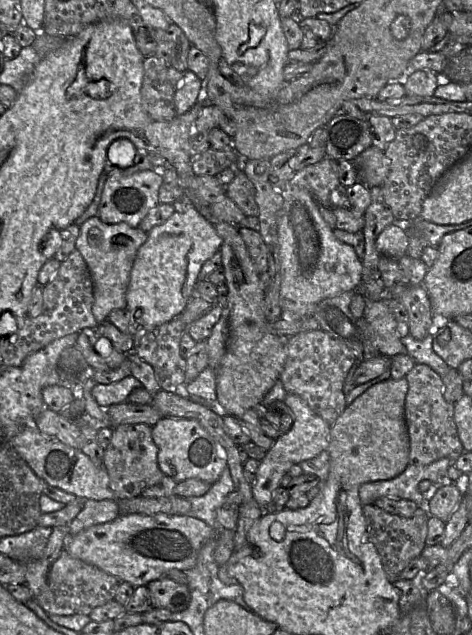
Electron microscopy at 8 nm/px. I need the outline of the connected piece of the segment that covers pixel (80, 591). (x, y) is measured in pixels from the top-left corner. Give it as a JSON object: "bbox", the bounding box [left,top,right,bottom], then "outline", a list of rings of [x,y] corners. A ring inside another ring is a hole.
{"bbox":[34,550,119,615],"outline":[[[63,550],[48,571],[42,592],[34,599],[48,615],[89,615],[98,606],[114,600],[119,581],[99,568],[72,557]]]}

